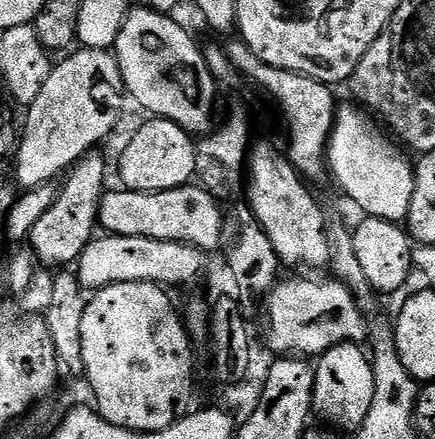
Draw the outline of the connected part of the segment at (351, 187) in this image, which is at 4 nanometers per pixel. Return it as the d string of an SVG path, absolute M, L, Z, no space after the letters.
M339 106L337 108L334 118L334 128L330 134L330 145L328 148L329 172L332 175L334 173L334 179L342 186L343 193L360 210L366 211L362 213L375 219L387 219L390 223L401 224L405 220L408 209L412 205L415 164L413 162L409 163L406 160L407 152L361 106L353 106Z

